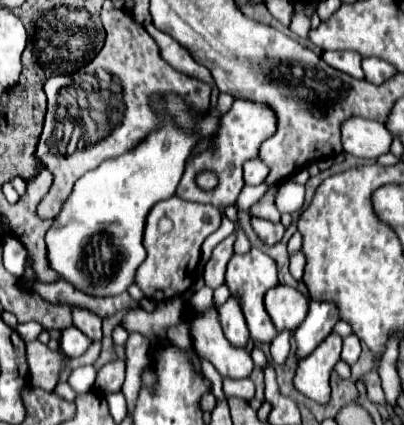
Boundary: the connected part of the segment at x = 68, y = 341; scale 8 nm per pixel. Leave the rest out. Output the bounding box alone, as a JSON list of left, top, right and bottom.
[60,326,92,358]

